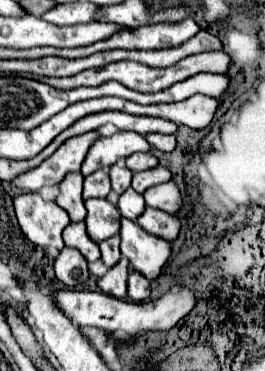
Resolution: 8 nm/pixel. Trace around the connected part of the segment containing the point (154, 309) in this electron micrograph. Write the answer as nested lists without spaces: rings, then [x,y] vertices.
[[[187,288],[169,290],[165,296],[153,302],[125,302],[113,296],[105,296],[101,292],[89,290],[51,290],[51,298],[55,300],[57,308],[77,326],[97,326],[107,332],[125,332],[129,336],[147,332],[147,330],[171,330],[193,306],[195,296]]]

